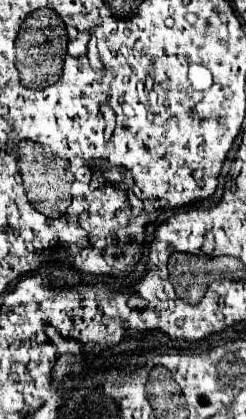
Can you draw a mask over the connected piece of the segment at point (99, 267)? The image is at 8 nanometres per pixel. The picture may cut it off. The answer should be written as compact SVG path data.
M80 250L80 257L76 257L74 267L80 272L92 274L113 275L112 269L106 265L102 252L92 252L92 250Z

